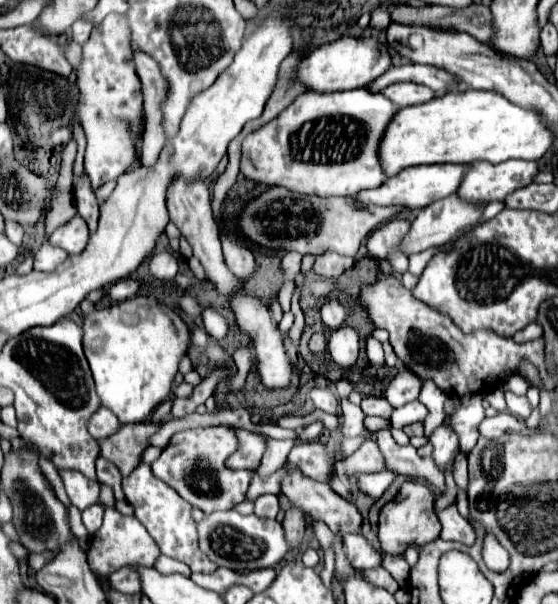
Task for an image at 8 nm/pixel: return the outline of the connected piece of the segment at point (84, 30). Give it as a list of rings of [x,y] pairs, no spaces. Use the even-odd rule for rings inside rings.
[[[75,21],[71,27],[71,35],[73,35],[73,41],[77,41],[81,45],[87,43],[89,35],[91,35],[91,25],[85,21]]]

